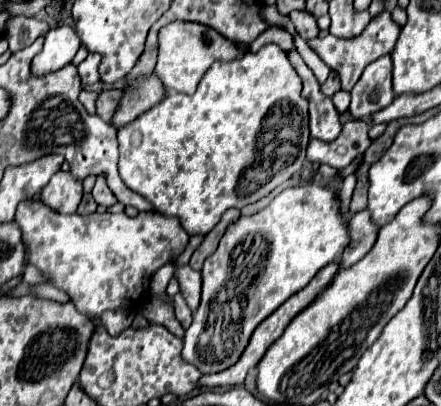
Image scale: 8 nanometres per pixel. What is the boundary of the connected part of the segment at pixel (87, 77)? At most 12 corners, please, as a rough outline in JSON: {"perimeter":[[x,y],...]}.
{"perimeter":[[89,56],[77,66],[83,88],[99,82],[101,56]]}

